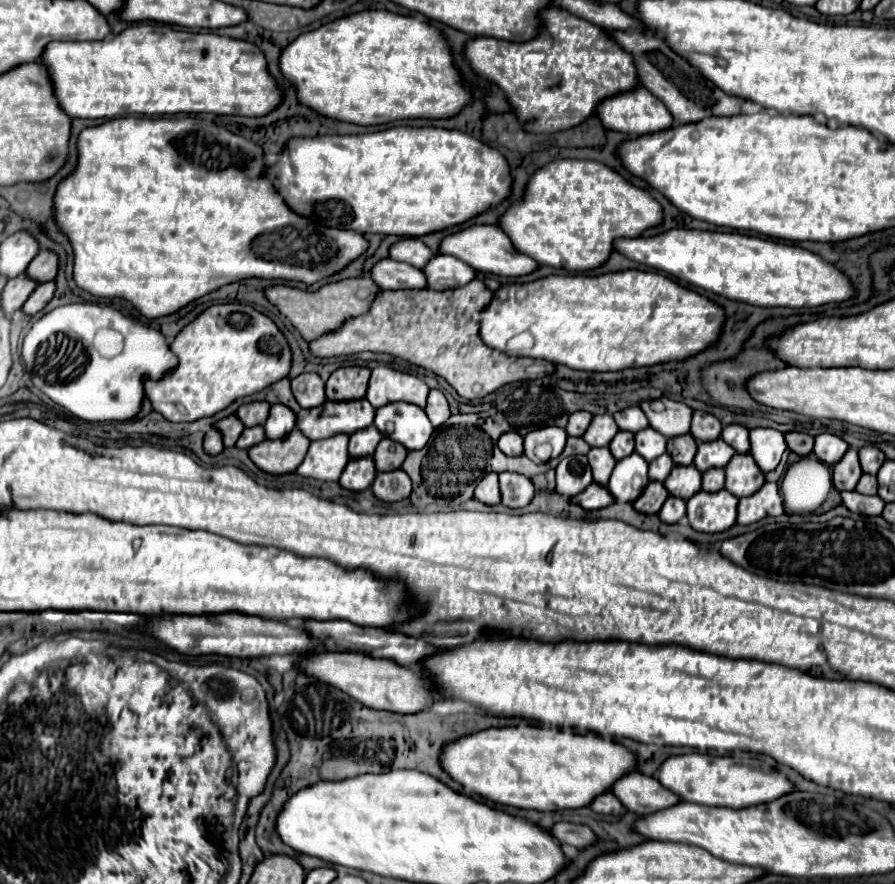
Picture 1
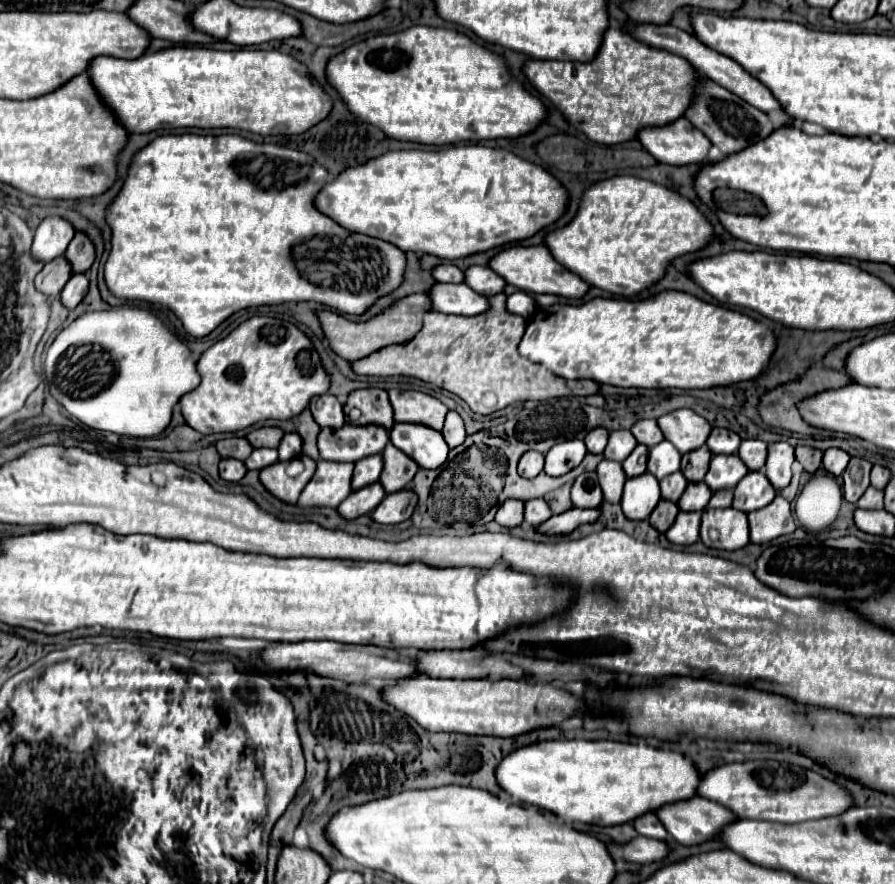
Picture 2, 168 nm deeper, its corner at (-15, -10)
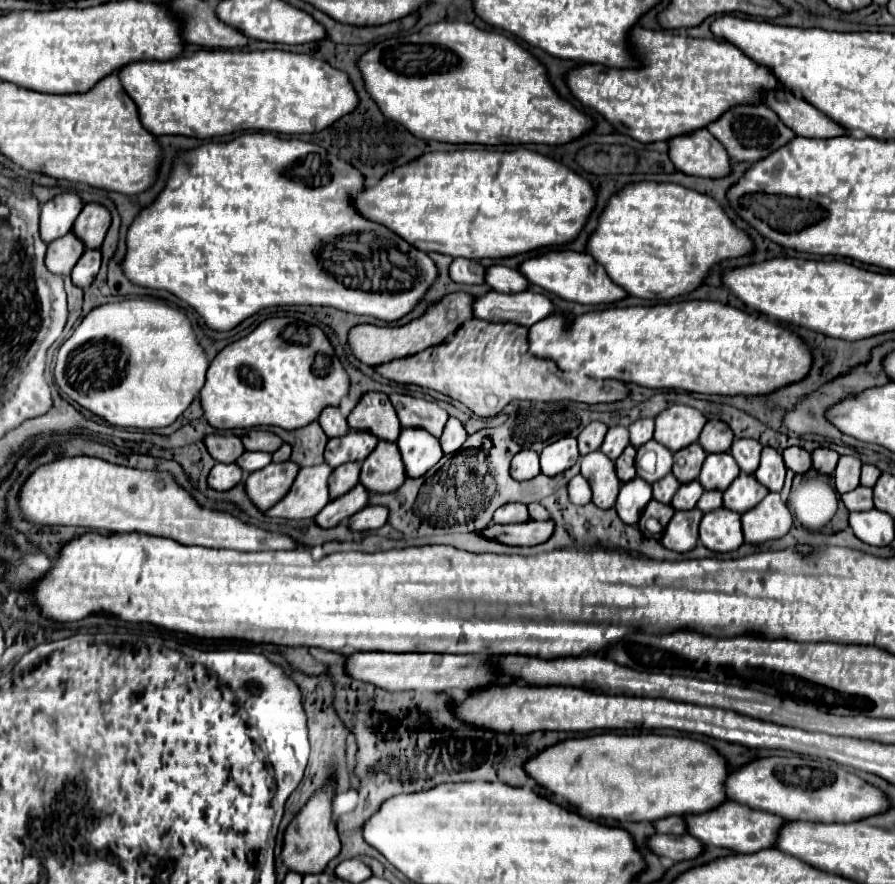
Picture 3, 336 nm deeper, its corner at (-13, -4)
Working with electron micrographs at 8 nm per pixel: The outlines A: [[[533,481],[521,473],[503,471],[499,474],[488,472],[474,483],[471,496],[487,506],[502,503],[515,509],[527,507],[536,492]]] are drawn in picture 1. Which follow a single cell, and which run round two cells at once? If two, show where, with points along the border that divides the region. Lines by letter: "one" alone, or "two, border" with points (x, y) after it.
A: two, border (499, 474), (498, 490), (501, 502)

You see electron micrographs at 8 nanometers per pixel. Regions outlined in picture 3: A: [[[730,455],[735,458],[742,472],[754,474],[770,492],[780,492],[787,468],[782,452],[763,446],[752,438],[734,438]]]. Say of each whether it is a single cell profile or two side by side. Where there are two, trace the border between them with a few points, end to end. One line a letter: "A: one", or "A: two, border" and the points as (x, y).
A: two, border (764, 446), (761, 449), (759, 463), (754, 474)

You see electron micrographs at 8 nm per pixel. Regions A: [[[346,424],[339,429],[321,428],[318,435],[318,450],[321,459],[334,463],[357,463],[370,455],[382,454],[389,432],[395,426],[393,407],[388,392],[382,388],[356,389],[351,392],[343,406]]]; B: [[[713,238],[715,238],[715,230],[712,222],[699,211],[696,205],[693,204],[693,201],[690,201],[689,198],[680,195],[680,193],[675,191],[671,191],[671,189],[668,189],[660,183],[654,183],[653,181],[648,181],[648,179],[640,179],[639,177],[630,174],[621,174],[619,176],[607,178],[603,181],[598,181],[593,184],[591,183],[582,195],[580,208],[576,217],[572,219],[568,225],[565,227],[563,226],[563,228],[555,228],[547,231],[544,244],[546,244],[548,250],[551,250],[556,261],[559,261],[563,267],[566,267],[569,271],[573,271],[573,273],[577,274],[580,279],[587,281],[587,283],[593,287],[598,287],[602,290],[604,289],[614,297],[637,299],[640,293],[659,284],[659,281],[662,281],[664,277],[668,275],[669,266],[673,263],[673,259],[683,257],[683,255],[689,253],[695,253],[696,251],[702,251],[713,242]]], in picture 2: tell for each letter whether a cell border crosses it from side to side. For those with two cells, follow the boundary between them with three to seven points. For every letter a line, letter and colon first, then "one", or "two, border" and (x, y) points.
A: two, border (346, 424), (377, 424), (388, 432)
B: one

